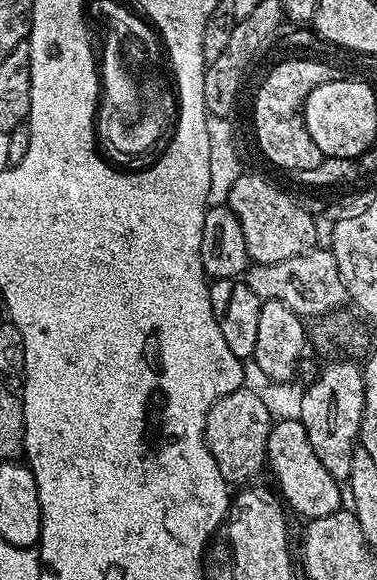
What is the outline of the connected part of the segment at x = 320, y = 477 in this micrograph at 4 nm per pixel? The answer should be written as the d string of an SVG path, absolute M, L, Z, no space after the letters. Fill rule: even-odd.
M299 418L278 419L270 427L265 455L268 471L273 471L273 476L277 479L278 486L276 487L279 489L280 499L290 509L293 507L299 515L305 516L306 521L342 511L342 485L335 478L331 478L323 462L319 462L319 457L315 454L314 447L311 446L311 438L307 438L307 430Z

